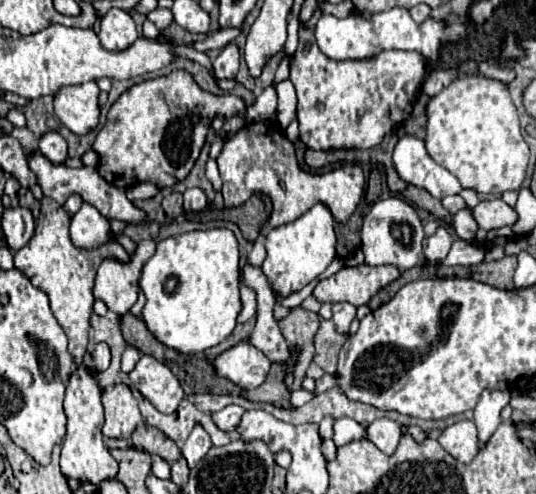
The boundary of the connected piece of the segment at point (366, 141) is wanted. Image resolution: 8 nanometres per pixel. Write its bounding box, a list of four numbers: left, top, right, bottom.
[290,26,424,150]

